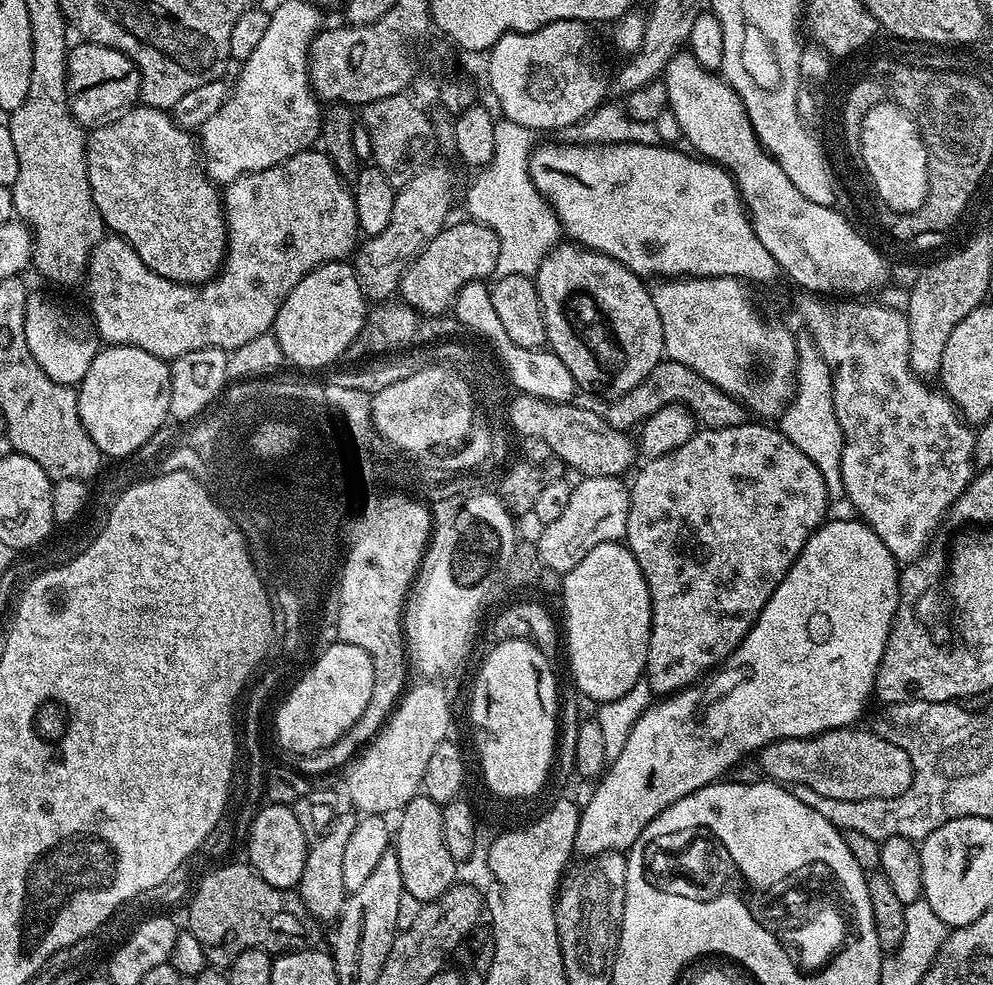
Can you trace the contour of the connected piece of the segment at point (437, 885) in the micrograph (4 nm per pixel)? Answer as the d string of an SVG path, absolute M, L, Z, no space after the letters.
M418 794L400 809L400 825L394 828L394 850L398 854L398 867L402 869L404 890L422 902L436 900L446 894L446 890L458 880L458 861L450 858L450 850L446 850L446 838L442 838L443 813L441 805L435 804L426 795Z

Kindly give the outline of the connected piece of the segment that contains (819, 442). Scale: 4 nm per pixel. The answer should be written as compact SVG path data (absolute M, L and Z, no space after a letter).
M807 334L796 336L796 387L791 400L778 417L778 427L782 435L790 438L818 470L822 470L822 482L826 482L829 501L836 502L844 496L842 486L842 426L834 414L834 394L832 393L832 372L826 366L812 337Z

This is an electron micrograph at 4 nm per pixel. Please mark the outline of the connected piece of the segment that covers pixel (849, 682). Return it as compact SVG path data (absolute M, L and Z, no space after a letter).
M859 518L832 519L825 519L824 523L817 528L816 533L808 539L806 546L802 546L794 566L790 566L790 570L782 578L778 590L774 590L774 594L770 594L762 614L758 614L758 618L752 629L746 634L746 638L728 655L727 660L711 674L697 680L695 684L691 684L689 688L683 688L681 692L673 692L672 695L651 703L634 723L630 738L627 739L626 746L622 749L622 754L610 761L608 767L604 769L603 776L595 781L596 789L593 790L592 797L580 808L575 851L581 857L597 856L603 852L627 853L628 849L632 847L632 843L640 839L642 830L646 830L648 823L658 814L662 814L662 810L666 810L666 806L678 802L678 798L699 788L704 788L707 784L717 783L723 777L720 776L723 772L724 775L731 773L739 760L759 753L760 749L765 748L770 742L778 742L786 738L817 736L826 730L853 727L859 721L856 719L863 714L868 699L871 701L874 696L878 666L882 662L882 654L886 650L886 642L896 617L896 607L900 601L902 568L894 558L894 554L890 554L890 550L886 550L886 542L882 542L882 538L878 538L878 534L874 534L874 530L869 524L865 524Z

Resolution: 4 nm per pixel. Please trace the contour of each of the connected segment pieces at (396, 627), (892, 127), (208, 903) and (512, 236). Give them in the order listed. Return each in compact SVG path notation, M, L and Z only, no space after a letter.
M406 494L372 504L358 522L342 588L340 630L346 640L356 642L360 649L370 654L374 662L374 686L370 689L370 702L366 702L366 710L362 710L362 718L358 718L338 742L330 742L330 746L317 752L291 757L291 767L297 772L315 778L335 768L343 769L369 740L379 734L388 717L396 711L396 705L406 691L404 679L410 673L404 647L404 601L431 539L433 524L431 509Z
M891 102L874 105L861 120L861 165L880 200L895 213L916 212L924 202L926 146L906 110Z
M241 862L224 864L201 878L188 904L186 928L198 938L205 961L220 966L251 948L269 954L315 949L322 924L308 913L295 891L270 886L251 866Z
M497 119L494 126L494 158L484 168L475 173L472 185L464 196L464 204L468 207L467 215L480 224L490 226L494 234L498 234L500 249L498 250L498 262L496 263L495 275L497 277L509 276L510 274L522 274L523 276L535 277L538 266L545 260L556 247L562 236L560 220L556 212L548 204L548 199L536 189L534 182L528 173L528 155L534 147L533 129L518 126L513 120Z

